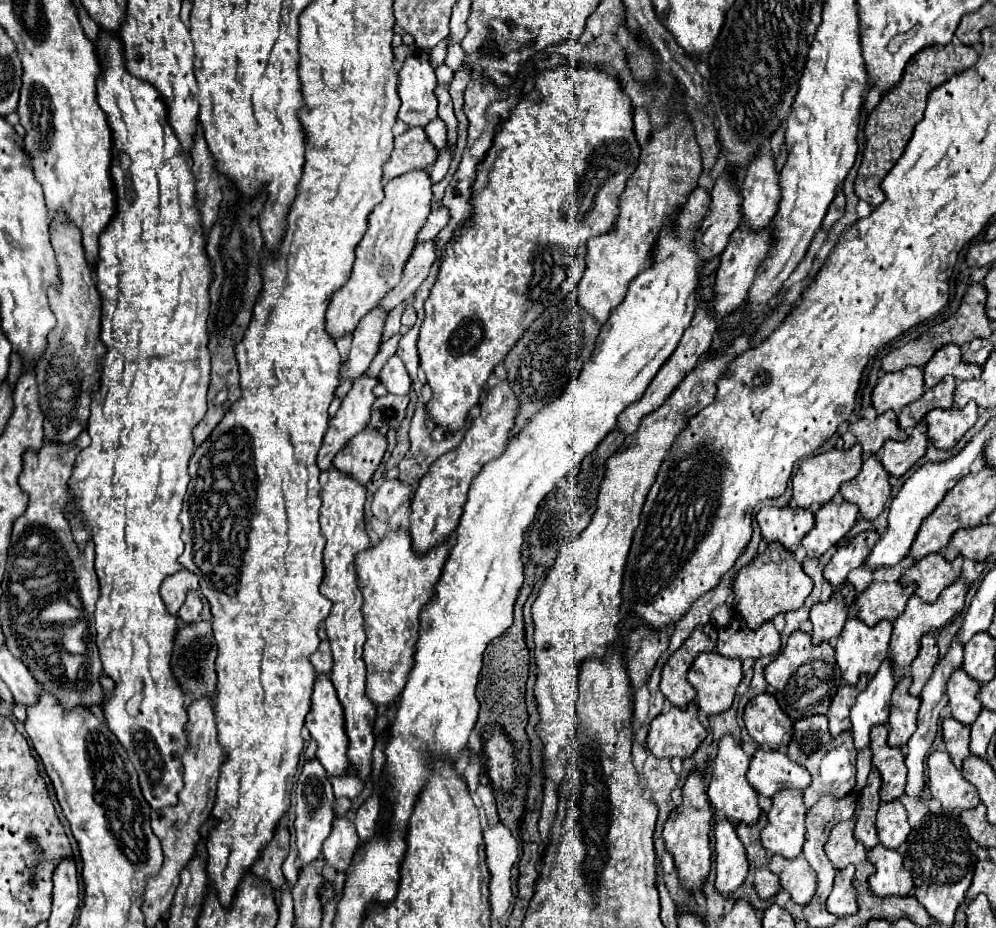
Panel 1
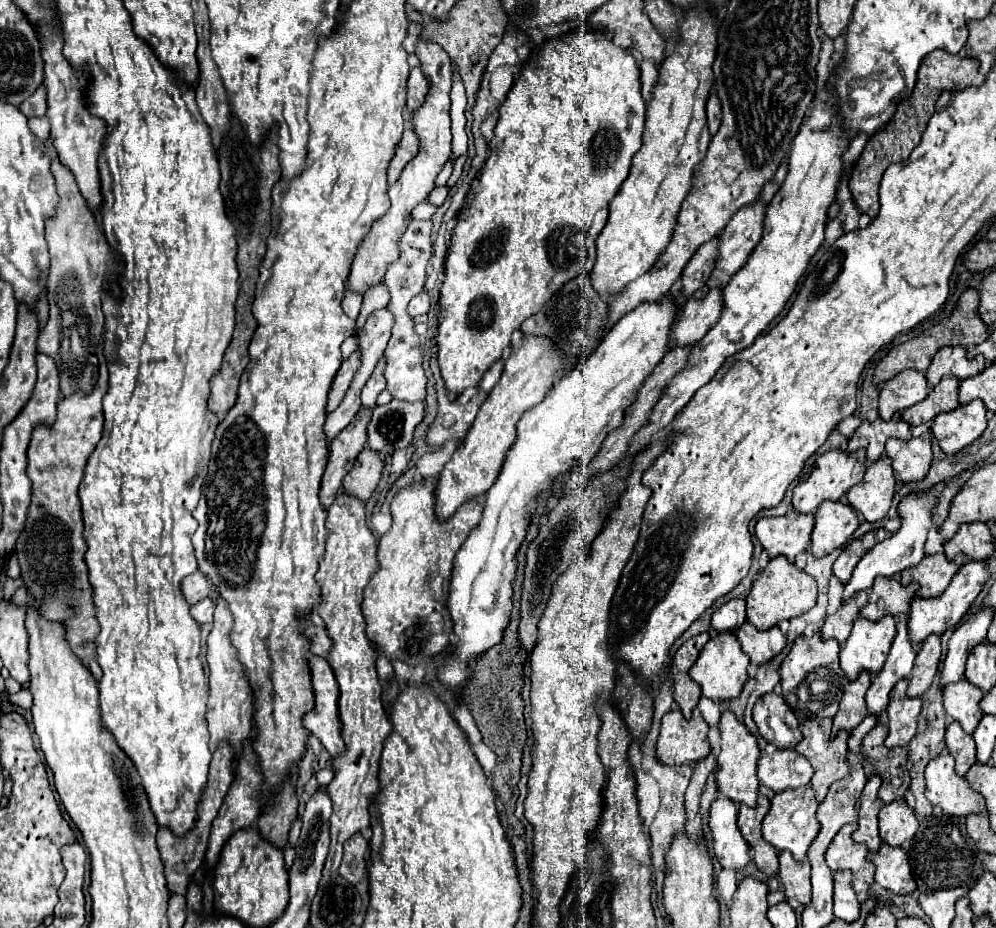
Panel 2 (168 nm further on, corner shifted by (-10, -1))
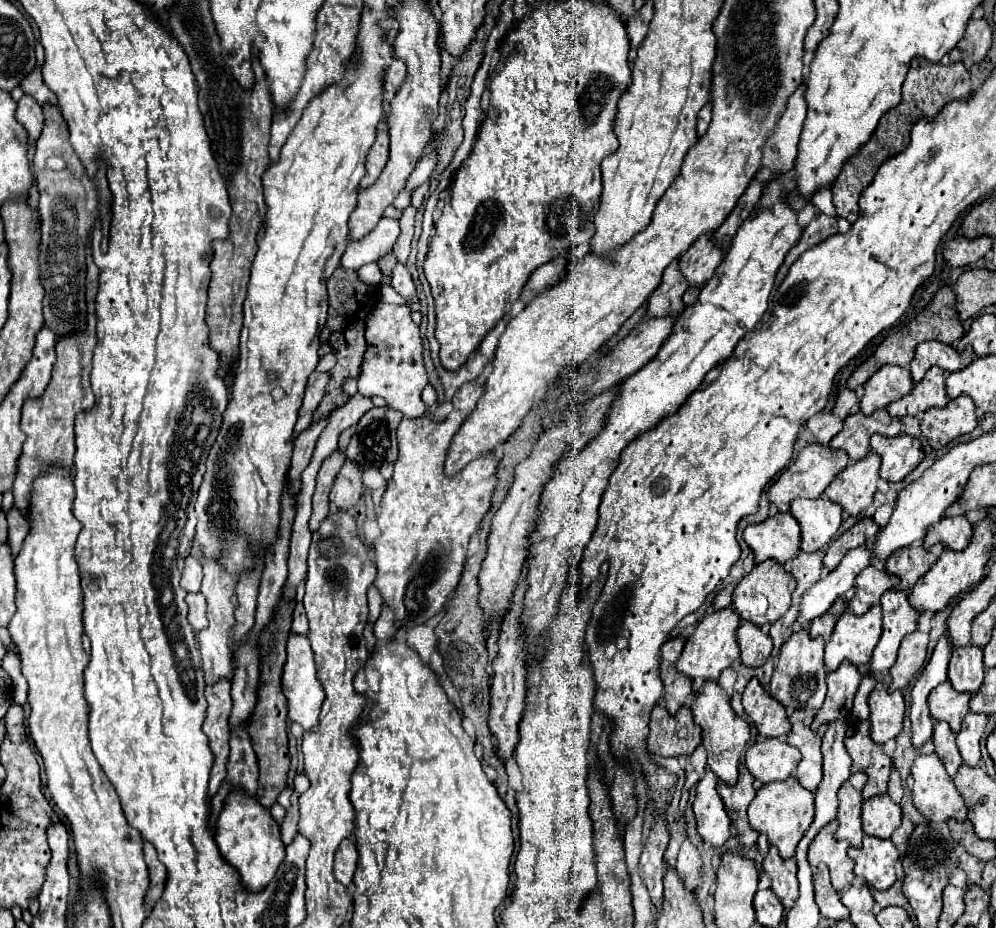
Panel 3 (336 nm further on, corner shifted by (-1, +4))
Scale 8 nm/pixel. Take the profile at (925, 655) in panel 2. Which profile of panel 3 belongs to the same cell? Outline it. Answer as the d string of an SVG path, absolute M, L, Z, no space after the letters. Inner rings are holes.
M915 631L915 633L905 635L905 639L901 641L901 647L899 647L897 661L889 669L889 673L893 677L889 691L905 689L909 685L909 681L923 669L925 657L927 657L927 643L929 643L927 633Z

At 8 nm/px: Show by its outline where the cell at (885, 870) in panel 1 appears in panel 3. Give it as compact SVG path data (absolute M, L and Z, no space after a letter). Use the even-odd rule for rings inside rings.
M863 837L863 847L849 847L849 857L855 861L855 875L863 877L875 889L889 889L897 881L895 863L899 859L891 839Z

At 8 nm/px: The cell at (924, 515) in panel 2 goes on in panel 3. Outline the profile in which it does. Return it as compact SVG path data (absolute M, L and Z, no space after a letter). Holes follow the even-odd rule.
M861 545L857 549L851 549L843 561L833 569L825 579L819 579L813 587L809 587L801 595L801 607L797 623L809 623L815 617L823 615L831 603L841 597L847 589L853 587L853 581L861 569L865 569L871 563L871 551L869 545Z

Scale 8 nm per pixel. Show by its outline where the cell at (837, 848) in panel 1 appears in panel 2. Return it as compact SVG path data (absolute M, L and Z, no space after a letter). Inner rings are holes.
M846 824L832 840L830 850L826 852L826 862L832 870L844 870L850 868L854 874L852 888L862 894L870 890L870 884L874 882L874 864L868 862L868 848L866 844L858 844L852 840L852 832L856 830L856 824Z

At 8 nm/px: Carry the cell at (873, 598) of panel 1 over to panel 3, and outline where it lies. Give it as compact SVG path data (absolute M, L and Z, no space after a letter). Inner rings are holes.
M865 567L855 581L855 597L849 601L849 611L853 611L855 615L863 615L871 605L879 603L881 595L891 589L893 585L899 583L897 576L887 575L885 571L879 571L875 567ZM891 579L893 583L891 583Z

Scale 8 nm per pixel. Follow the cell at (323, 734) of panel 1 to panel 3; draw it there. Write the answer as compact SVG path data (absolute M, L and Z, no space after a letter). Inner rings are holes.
M291 633L287 639L287 661L283 665L283 675L281 675L281 685L283 685L283 695L287 697L287 711L289 711L289 721L295 721L303 725L303 729L315 727L317 725L317 715L323 703L323 691L321 683L317 683L317 671L315 671L315 661L313 661L313 651L309 647L309 639L305 635L295 635Z

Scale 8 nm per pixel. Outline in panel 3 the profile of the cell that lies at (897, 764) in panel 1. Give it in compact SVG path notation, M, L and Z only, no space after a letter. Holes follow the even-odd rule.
M857 721L853 725L851 733L845 737L845 749L853 759L853 771L863 771L869 777L861 793L863 799L885 793L891 759L883 753L883 747L869 737L869 721Z

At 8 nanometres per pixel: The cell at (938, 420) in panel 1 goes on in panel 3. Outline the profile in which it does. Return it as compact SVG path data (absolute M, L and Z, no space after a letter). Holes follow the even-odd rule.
M967 395L951 399L943 409L925 411L921 421L921 433L933 449L943 449L953 439L971 433L975 427L975 403Z

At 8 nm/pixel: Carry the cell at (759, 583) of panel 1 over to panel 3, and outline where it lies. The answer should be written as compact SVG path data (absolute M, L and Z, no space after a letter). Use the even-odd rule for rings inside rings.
M763 561L759 565L753 567L753 571L743 577L739 581L739 585L733 591L733 611L737 615L741 615L741 619L755 623L757 627L765 625L765 623L773 623L777 621L781 615L787 613L789 605L791 605L791 593L795 589L793 577L779 565L773 561Z

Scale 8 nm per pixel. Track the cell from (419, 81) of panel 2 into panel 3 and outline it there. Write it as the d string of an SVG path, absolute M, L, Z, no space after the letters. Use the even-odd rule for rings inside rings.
M393 59L391 65L383 71L383 91L387 93L397 93L399 85L405 81L405 63L401 59Z

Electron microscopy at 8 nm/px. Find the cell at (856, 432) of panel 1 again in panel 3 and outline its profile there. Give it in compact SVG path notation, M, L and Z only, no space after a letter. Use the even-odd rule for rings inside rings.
M877 411L875 415L869 415L869 417L863 413L849 415L843 421L843 429L831 439L829 445L833 449L845 449L849 459L859 461L869 453L869 437L873 433L883 435L891 421L893 419L883 411Z

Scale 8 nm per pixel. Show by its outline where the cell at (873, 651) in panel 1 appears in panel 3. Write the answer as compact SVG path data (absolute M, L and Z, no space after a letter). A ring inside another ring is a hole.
M871 605L865 615L845 611L829 641L825 643L825 667L835 671L841 661L851 661L857 667L869 663L873 649L881 637L881 607Z

